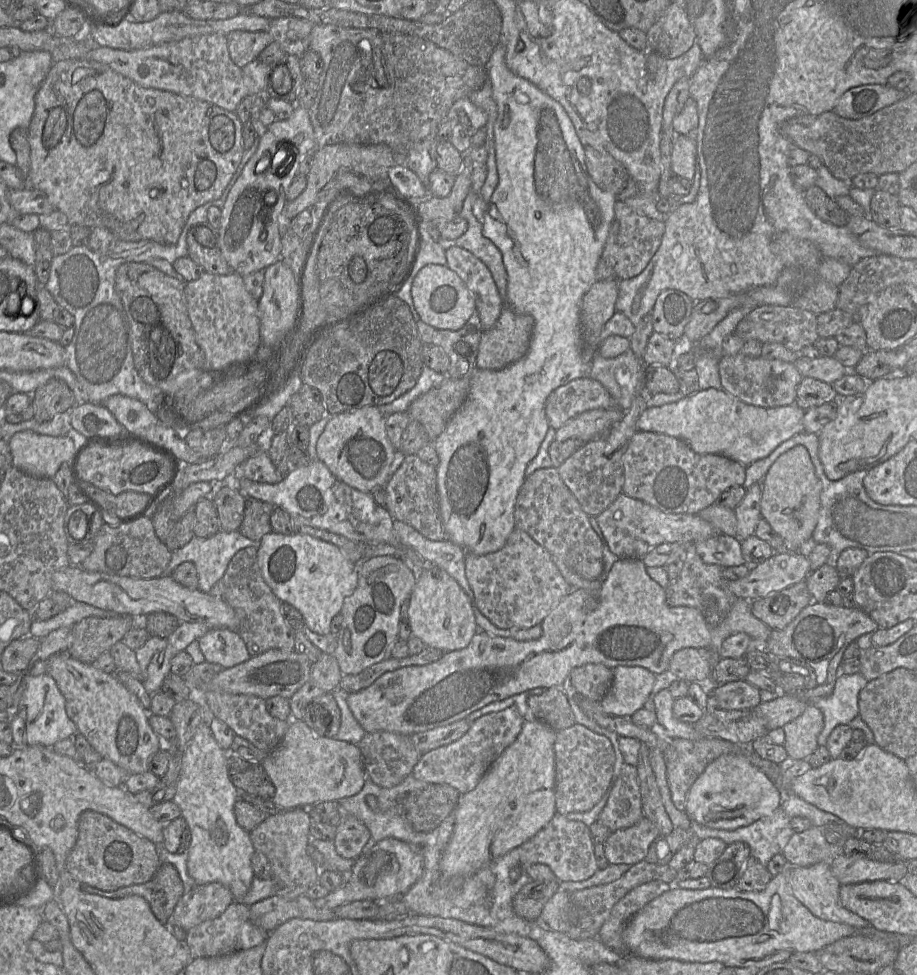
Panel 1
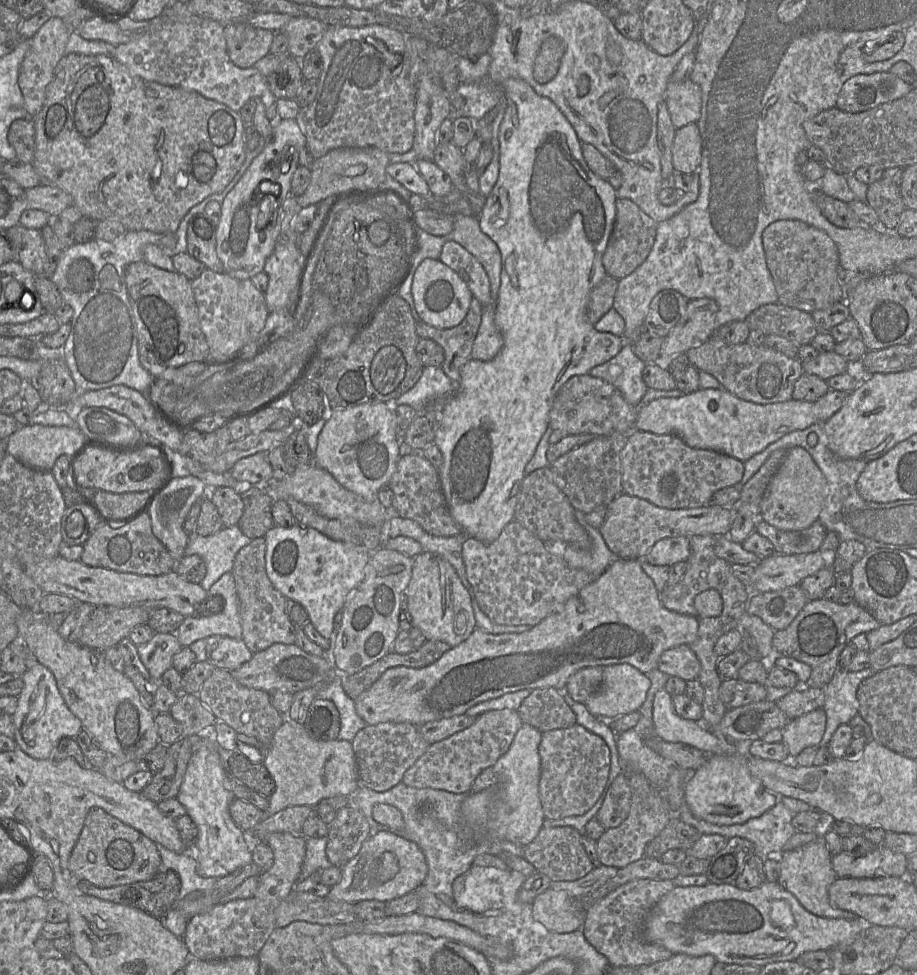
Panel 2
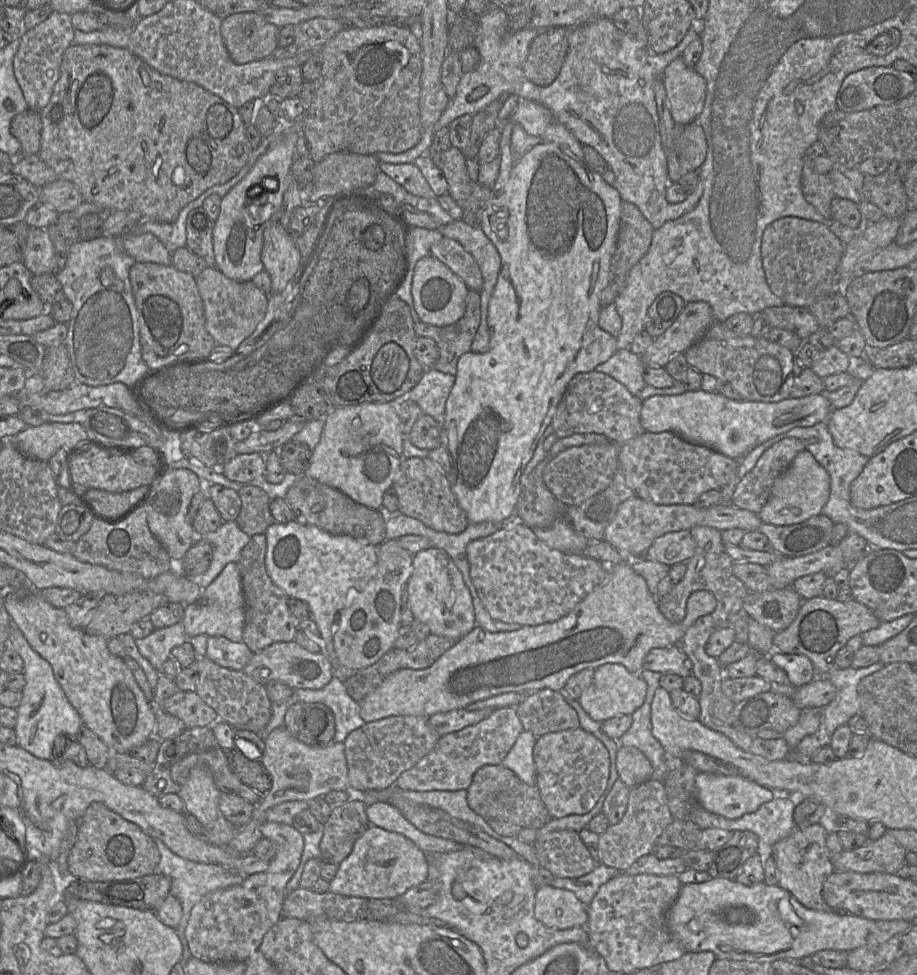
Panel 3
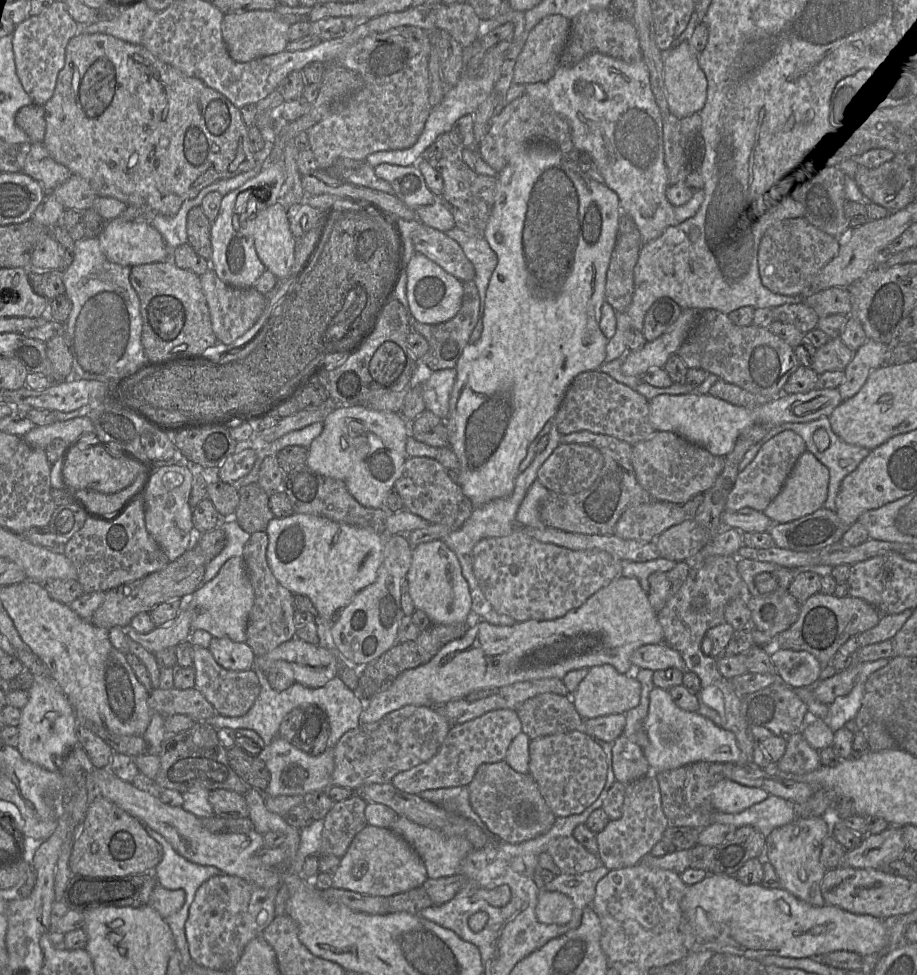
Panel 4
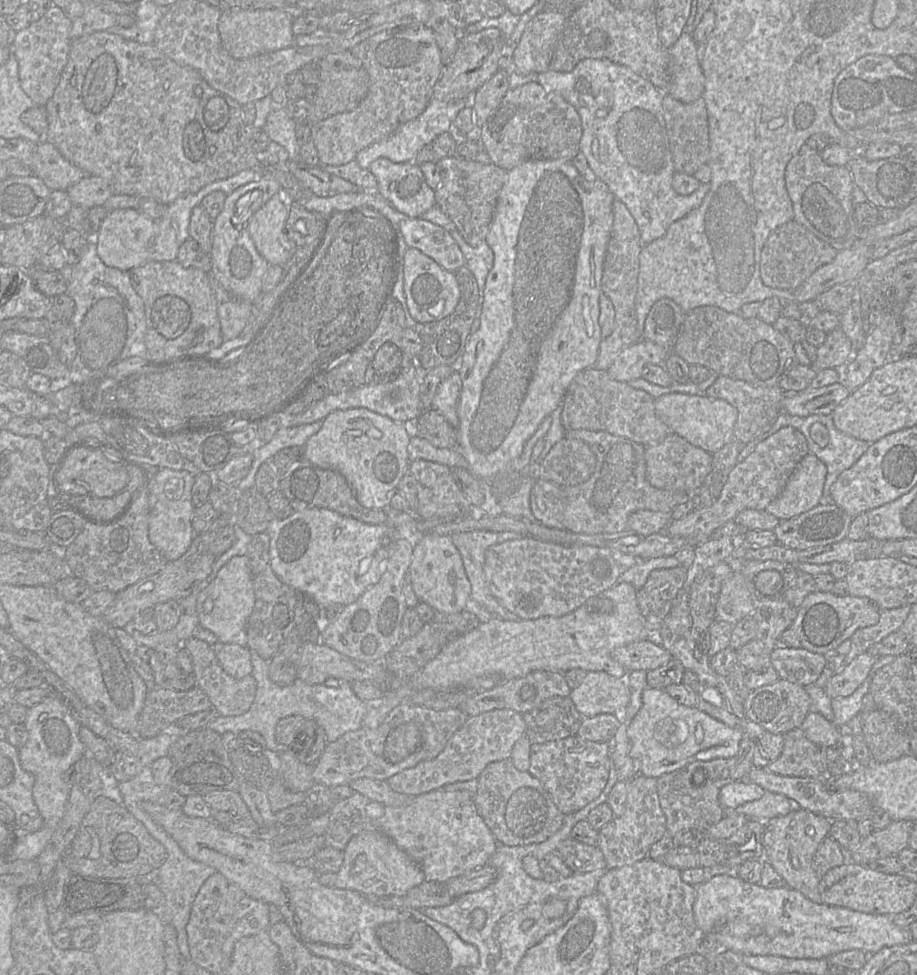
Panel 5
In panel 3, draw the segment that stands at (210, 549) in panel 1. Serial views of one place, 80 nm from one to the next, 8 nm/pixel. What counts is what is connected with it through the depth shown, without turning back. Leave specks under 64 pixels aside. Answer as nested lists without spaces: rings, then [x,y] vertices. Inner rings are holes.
[[[223,521],[215,531],[197,537],[210,543],[213,548],[209,568],[196,580],[200,588],[206,588],[215,580],[228,563],[238,563],[243,547],[251,539],[235,521]]]

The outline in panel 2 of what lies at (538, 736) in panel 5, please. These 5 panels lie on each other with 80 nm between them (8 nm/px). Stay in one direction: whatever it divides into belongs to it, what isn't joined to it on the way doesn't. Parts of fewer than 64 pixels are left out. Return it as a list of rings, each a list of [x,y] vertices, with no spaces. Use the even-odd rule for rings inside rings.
[[[552,687],[533,689],[517,709],[523,724],[542,733],[576,724],[576,715],[566,703],[564,694],[565,691]]]

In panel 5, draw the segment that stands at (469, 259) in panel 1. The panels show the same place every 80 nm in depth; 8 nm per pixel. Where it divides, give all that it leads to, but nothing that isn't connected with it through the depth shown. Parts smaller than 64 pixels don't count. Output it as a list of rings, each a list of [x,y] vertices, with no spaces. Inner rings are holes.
[[[406,218],[399,231],[408,247],[418,249],[439,266],[455,272],[466,265],[465,257],[450,232],[422,218]]]

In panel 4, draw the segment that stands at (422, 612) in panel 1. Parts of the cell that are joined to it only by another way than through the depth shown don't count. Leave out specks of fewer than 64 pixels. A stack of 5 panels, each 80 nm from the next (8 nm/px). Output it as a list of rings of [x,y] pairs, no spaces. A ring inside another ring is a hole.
[[[441,539],[422,543],[413,548],[406,582],[416,610],[424,611],[432,624],[471,622],[472,599],[468,583],[462,575],[457,556]]]

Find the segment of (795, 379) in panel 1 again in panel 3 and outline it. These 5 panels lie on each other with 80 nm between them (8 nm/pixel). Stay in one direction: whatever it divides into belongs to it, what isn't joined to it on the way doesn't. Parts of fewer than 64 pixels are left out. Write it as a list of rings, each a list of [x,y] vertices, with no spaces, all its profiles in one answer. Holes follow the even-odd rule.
[[[718,321],[711,324],[684,356],[689,367],[716,377],[719,383],[730,384],[745,401],[779,402],[790,398],[794,379],[804,368],[796,353],[789,349],[766,337],[739,336]]]

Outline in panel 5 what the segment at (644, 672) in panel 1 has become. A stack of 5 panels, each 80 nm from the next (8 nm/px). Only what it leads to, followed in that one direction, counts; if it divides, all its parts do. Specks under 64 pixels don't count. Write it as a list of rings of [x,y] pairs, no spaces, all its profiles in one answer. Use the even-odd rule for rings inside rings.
[[[591,671],[577,687],[571,689],[569,697],[582,717],[621,714],[630,701],[630,689],[626,679],[615,678],[604,671]]]

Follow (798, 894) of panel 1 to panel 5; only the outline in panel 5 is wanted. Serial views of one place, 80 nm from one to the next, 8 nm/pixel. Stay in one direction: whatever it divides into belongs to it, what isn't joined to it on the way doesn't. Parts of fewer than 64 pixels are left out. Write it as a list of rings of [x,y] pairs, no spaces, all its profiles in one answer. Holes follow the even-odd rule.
[[[794,807],[787,815],[770,819],[766,823],[766,831],[763,834],[764,861],[769,862],[774,870],[784,879],[786,886],[801,892],[814,903],[823,903],[818,885],[819,875],[813,868],[813,858],[821,842],[829,837],[831,821],[818,814],[798,807]]]

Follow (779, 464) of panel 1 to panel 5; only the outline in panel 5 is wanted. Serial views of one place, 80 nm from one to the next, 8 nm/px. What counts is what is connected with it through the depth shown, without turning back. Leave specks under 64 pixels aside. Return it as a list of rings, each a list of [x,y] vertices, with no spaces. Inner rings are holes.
[[[809,452],[797,465],[780,495],[770,502],[765,510],[779,520],[788,520],[812,509],[823,496],[826,474],[826,465]]]

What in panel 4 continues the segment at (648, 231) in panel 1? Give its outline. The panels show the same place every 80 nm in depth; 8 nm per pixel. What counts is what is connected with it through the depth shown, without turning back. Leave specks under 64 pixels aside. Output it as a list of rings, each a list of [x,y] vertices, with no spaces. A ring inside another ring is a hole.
[[[622,212],[606,275],[605,298],[616,312],[625,312],[634,293],[634,268],[644,245],[632,217]]]

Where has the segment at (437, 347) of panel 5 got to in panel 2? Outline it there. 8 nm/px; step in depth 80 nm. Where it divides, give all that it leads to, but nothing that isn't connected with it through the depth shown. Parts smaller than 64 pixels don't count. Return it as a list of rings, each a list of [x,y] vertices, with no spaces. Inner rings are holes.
[[[473,298],[466,317],[455,327],[441,329],[424,321],[415,322],[419,338],[431,339],[442,347],[444,361],[441,369],[454,383],[460,381],[461,366],[472,359],[472,347],[482,321],[482,313],[481,303]]]

